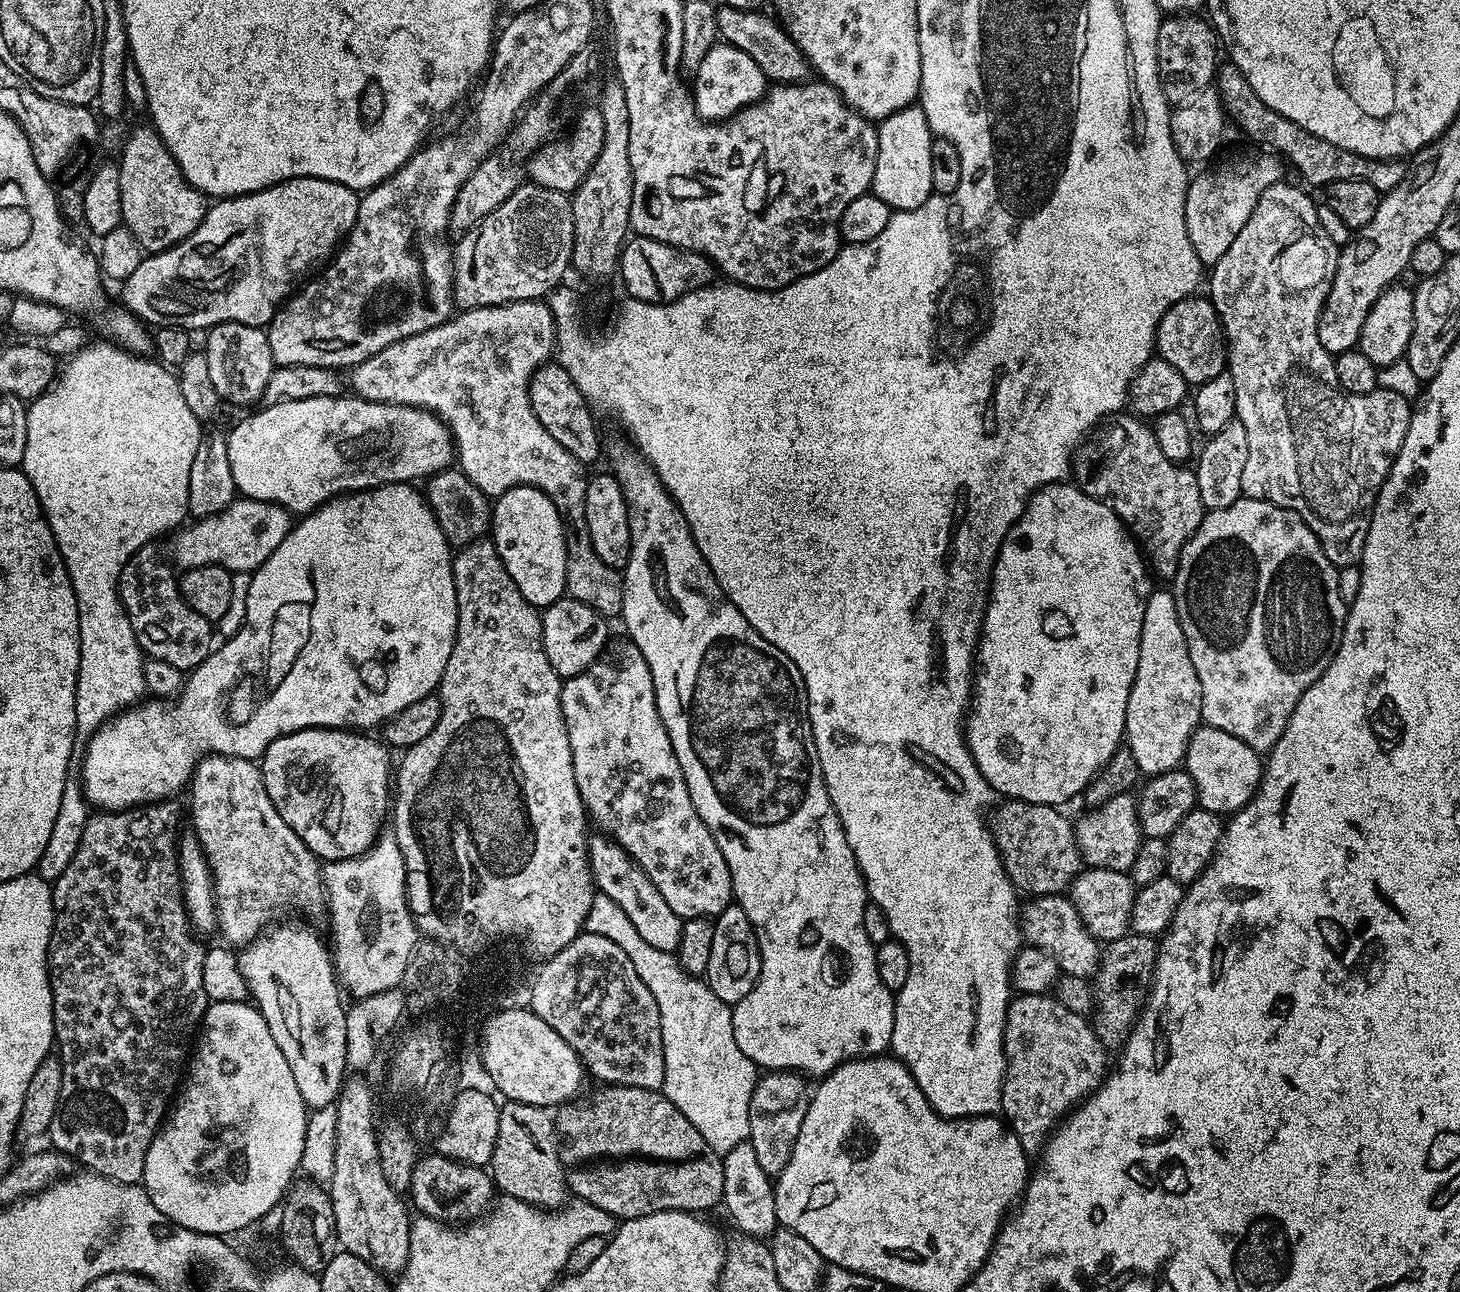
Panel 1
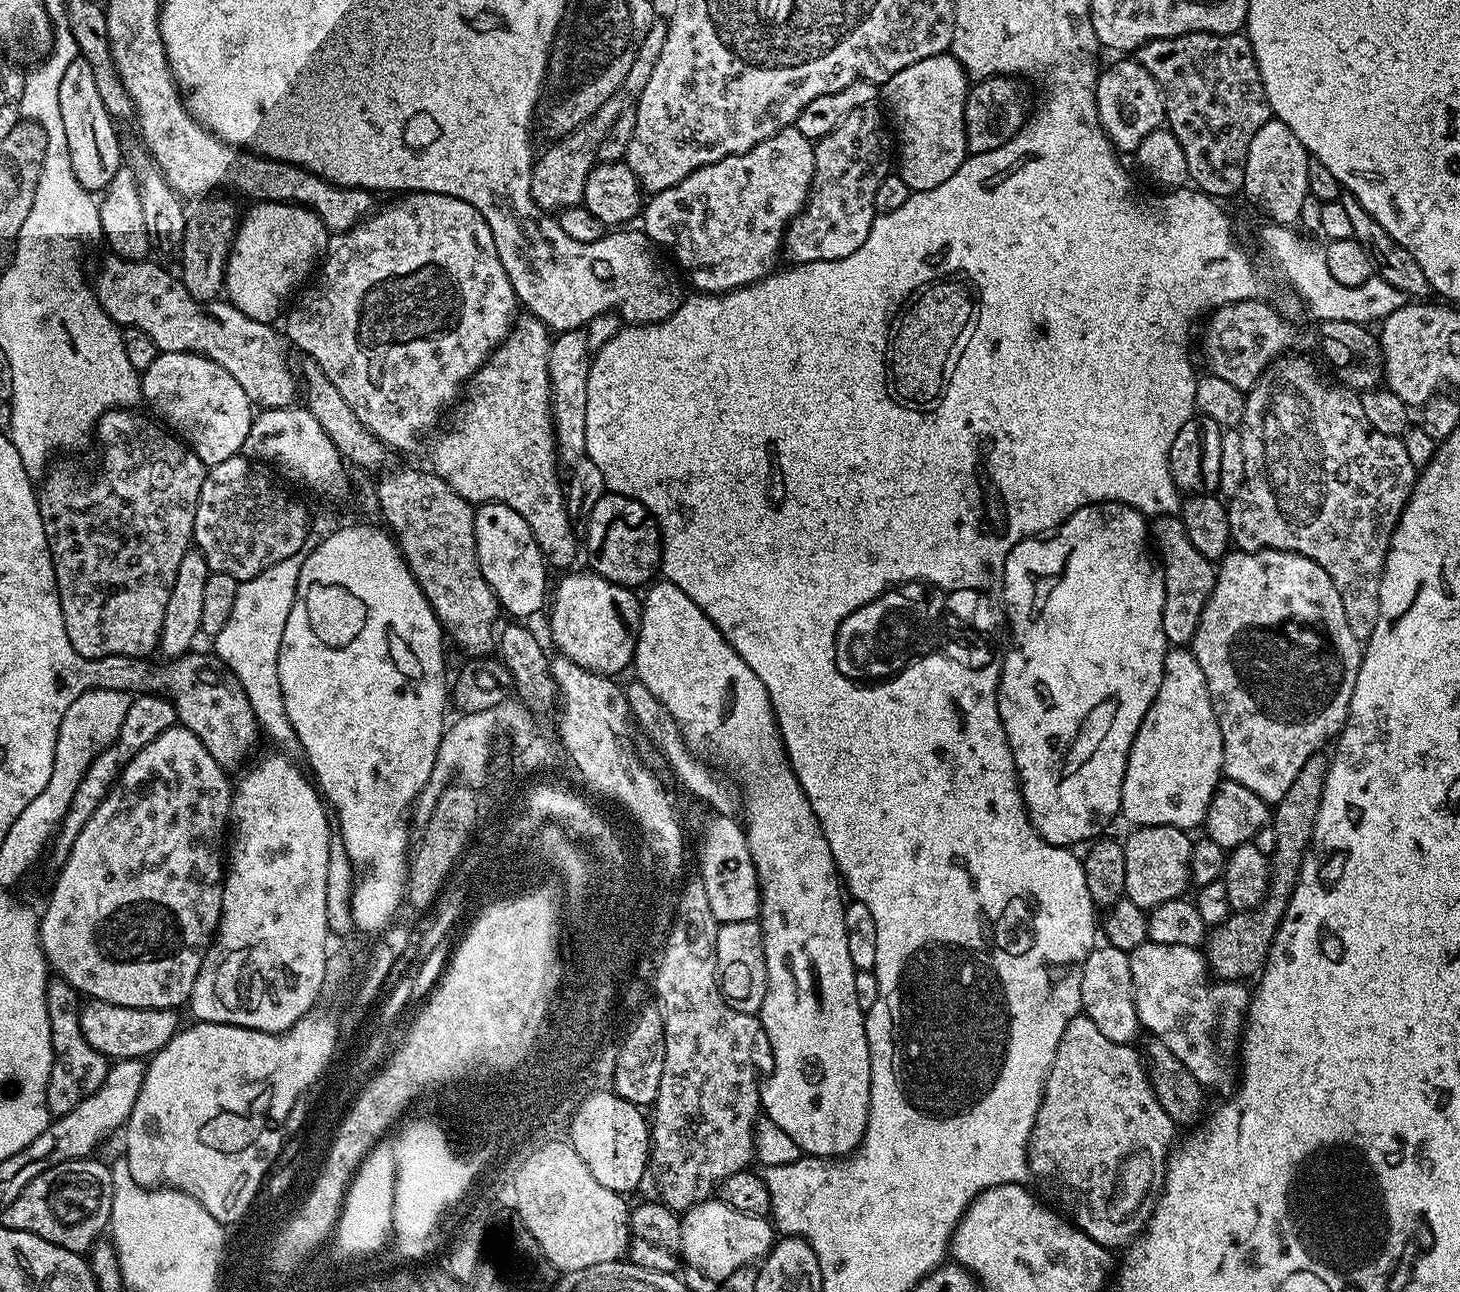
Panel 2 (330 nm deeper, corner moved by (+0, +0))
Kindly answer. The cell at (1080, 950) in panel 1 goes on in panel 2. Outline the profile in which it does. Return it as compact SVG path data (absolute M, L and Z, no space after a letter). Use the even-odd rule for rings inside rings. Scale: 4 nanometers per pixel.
M1146 942L1128 957L1141 1029L1166 1042L1178 1062L1205 1089L1217 1088L1227 1093L1238 1080L1238 1053L1248 1015L1249 985L1247 988L1244 982L1210 978L1208 961L1200 948Z

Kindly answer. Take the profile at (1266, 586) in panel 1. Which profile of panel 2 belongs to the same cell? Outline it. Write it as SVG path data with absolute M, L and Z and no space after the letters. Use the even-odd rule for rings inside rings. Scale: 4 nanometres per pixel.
M1263 548L1257 552L1241 552L1230 550L1219 561L1216 568L1214 590L1202 610L1202 618L1198 622L1198 630L1194 634L1190 651L1198 658L1198 666L1202 666L1202 674L1206 674L1206 686L1210 690L1210 702L1214 706L1214 714L1218 718L1218 730L1222 730L1222 754L1224 755L1223 775L1227 779L1238 782L1238 786L1246 786L1246 790L1254 790L1258 798L1262 798L1269 806L1275 806L1290 790L1298 770L1314 753L1321 751L1324 743L1335 741L1350 710L1350 698L1354 694L1354 682L1358 682L1358 670L1362 659L1362 642L1354 638L1350 626L1346 623L1346 610L1342 610L1342 598L1330 582L1330 574L1318 566L1310 558L1297 552L1287 552L1277 548Z

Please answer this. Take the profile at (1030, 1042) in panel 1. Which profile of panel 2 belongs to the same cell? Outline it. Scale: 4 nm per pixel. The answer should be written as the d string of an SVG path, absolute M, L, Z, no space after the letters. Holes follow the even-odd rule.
M1086 1015L1075 1016L1066 1026L1062 1038L1058 1042L1058 1050L1054 1054L1054 1062L1048 1067L1048 1077L1044 1079L1044 1097L1040 1099L1038 1114L1034 1122L1034 1130L1028 1139L1028 1171L1031 1179L1040 1180L1040 1188L1045 1192L1049 1205L1055 1206L1076 1227L1083 1230L1094 1242L1109 1250L1120 1250L1132 1243L1145 1228L1148 1227L1148 1219L1152 1217L1152 1211L1156 1208L1156 1199L1164 1189L1164 1171L1168 1169L1168 1158L1177 1139L1177 1125L1172 1123L1170 1114L1162 1110L1158 1098L1152 1089L1152 1083L1148 1080L1148 1069L1139 1051L1135 1052L1132 1044L1119 1044L1110 1042L1094 1022Z

